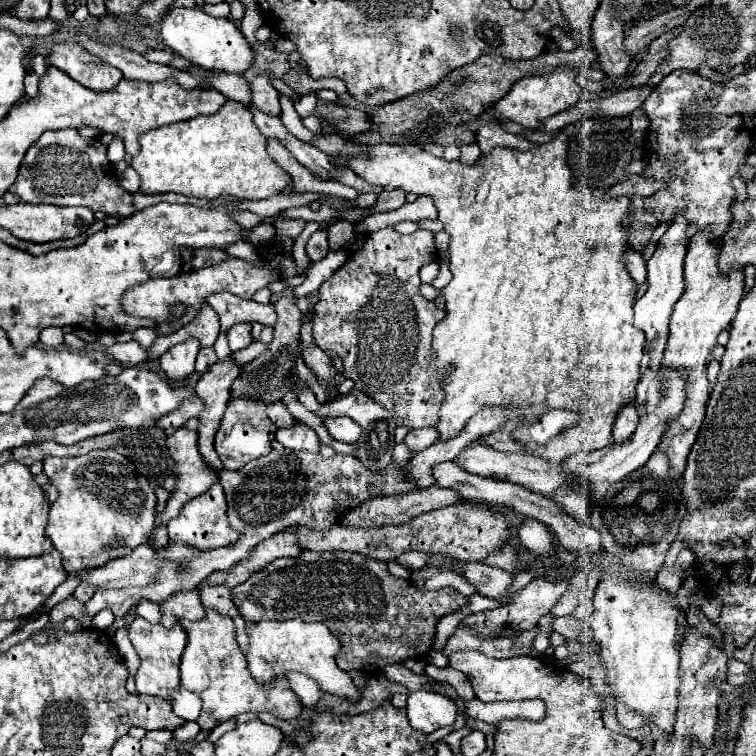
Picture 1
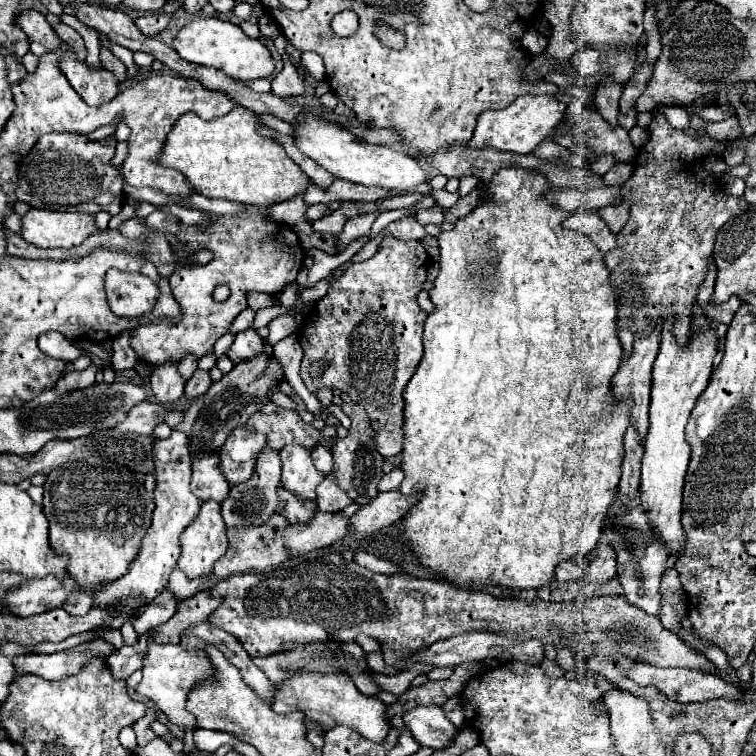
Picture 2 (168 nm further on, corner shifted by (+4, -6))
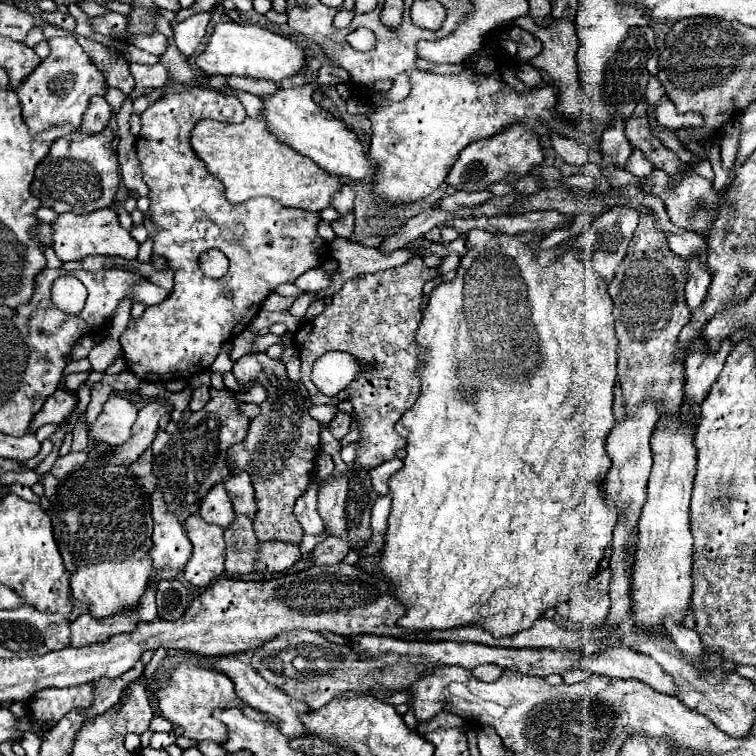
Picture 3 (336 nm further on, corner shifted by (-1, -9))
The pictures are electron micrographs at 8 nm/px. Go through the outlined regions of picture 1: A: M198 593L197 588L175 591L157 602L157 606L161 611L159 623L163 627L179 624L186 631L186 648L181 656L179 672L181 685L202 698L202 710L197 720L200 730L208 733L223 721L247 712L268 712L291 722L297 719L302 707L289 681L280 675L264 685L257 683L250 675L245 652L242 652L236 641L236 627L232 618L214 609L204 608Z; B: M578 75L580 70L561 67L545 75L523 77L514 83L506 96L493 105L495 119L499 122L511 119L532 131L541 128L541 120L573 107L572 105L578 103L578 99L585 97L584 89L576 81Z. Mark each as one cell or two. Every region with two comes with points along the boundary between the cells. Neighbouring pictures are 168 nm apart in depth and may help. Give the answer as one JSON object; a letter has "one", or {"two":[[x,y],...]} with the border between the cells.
{"A":{"two":[[205,608],[202,618],[196,620],[183,618],[179,623]]},"B":"one"}

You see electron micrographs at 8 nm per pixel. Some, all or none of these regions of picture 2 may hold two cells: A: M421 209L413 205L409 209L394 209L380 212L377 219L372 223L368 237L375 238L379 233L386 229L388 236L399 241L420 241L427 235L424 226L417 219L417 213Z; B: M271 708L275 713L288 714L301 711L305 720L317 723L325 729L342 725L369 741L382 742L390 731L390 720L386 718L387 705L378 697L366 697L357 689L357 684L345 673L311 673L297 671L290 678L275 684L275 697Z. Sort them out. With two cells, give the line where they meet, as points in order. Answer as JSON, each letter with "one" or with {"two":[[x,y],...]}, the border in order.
{"A":{"two":[[414,217],[411,214],[400,216],[385,228]]},"B":"one"}

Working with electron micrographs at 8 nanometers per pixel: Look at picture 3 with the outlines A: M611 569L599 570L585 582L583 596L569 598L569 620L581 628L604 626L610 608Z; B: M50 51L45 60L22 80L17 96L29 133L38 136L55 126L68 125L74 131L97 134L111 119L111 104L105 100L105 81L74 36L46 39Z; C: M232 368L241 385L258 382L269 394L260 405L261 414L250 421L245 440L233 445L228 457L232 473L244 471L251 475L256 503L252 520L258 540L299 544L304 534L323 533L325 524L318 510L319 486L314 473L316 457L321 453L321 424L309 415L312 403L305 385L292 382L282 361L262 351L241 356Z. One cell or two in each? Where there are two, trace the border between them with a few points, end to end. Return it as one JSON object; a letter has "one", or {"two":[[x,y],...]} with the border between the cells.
{"A":"one","B":{"two":[[103,95],[94,94],[89,99],[82,124],[79,128],[80,130]]},"C":{"two":[[314,478],[308,482],[306,489],[293,505],[294,516],[304,533]]}}

